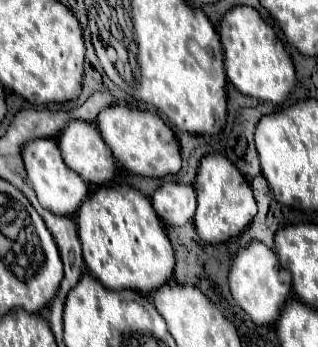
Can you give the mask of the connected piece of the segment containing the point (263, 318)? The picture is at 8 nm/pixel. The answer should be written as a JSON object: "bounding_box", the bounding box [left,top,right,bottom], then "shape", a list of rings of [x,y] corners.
{"bounding_box":[230,242,292,326],"shape":[[[252,242],[250,246],[246,246],[244,250],[240,250],[232,262],[230,268],[230,292],[234,296],[234,300],[242,306],[242,310],[250,316],[250,320],[258,326],[264,324],[272,324],[278,320],[280,310],[284,306],[284,302],[288,300],[290,292],[292,292],[292,280],[290,280],[290,272],[286,272],[280,262],[278,256],[262,242]]]}

